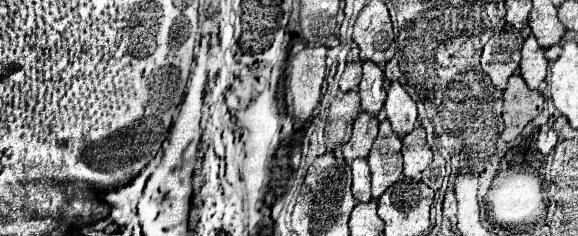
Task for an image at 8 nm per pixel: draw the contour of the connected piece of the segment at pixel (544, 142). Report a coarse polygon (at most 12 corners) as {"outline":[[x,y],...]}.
{"outline":[[541,127],[537,149],[547,155],[557,145],[557,133]]}

